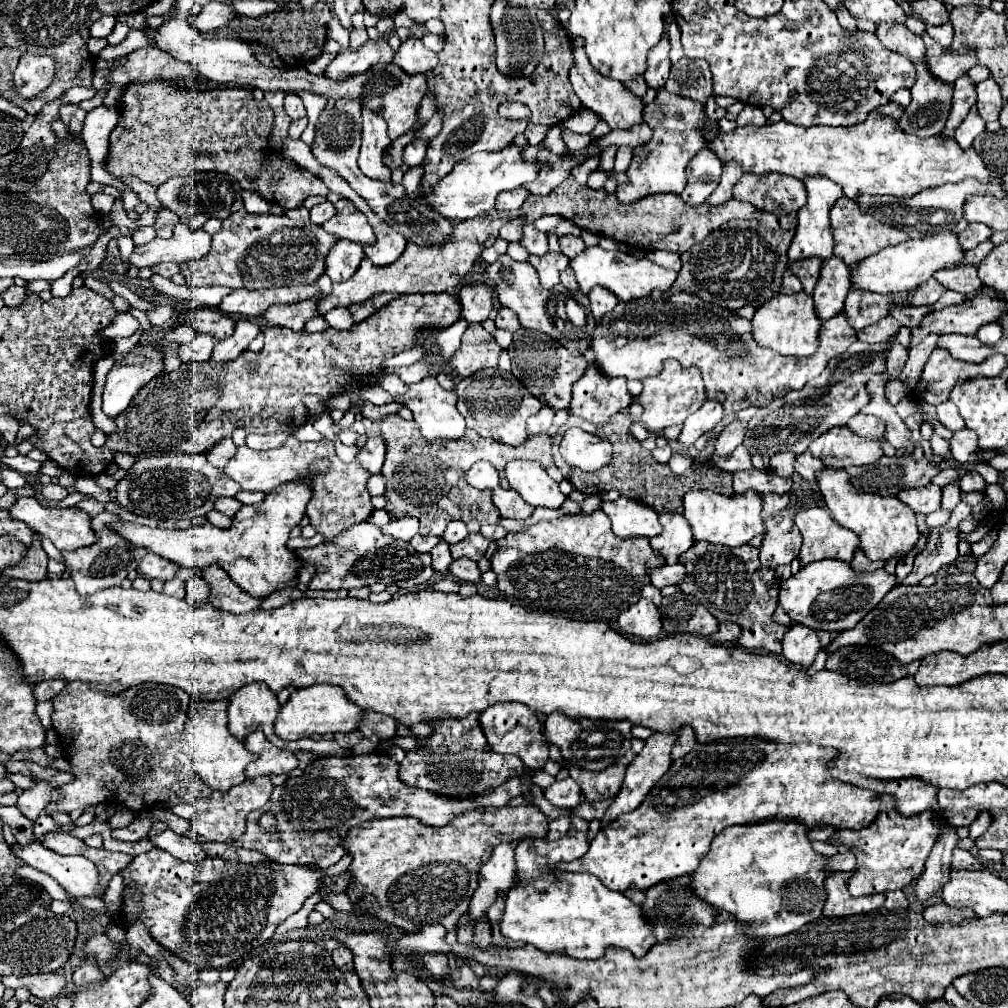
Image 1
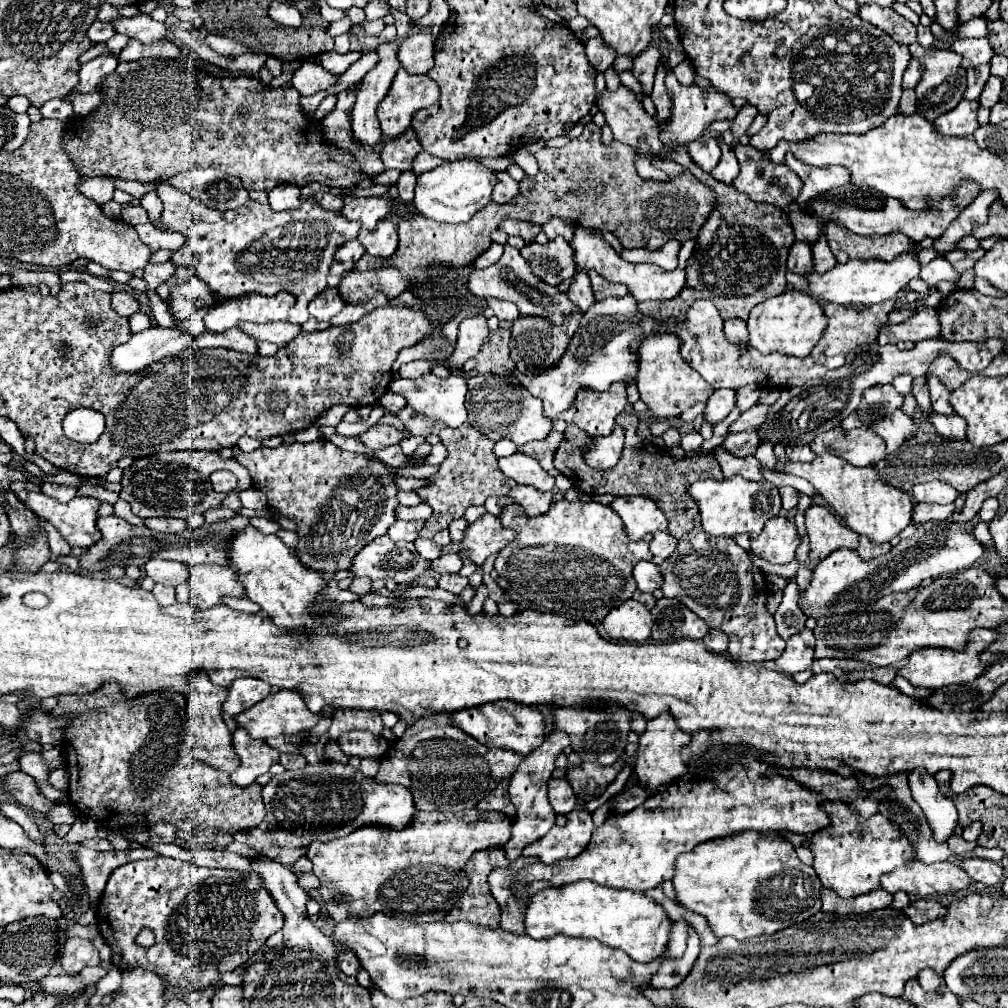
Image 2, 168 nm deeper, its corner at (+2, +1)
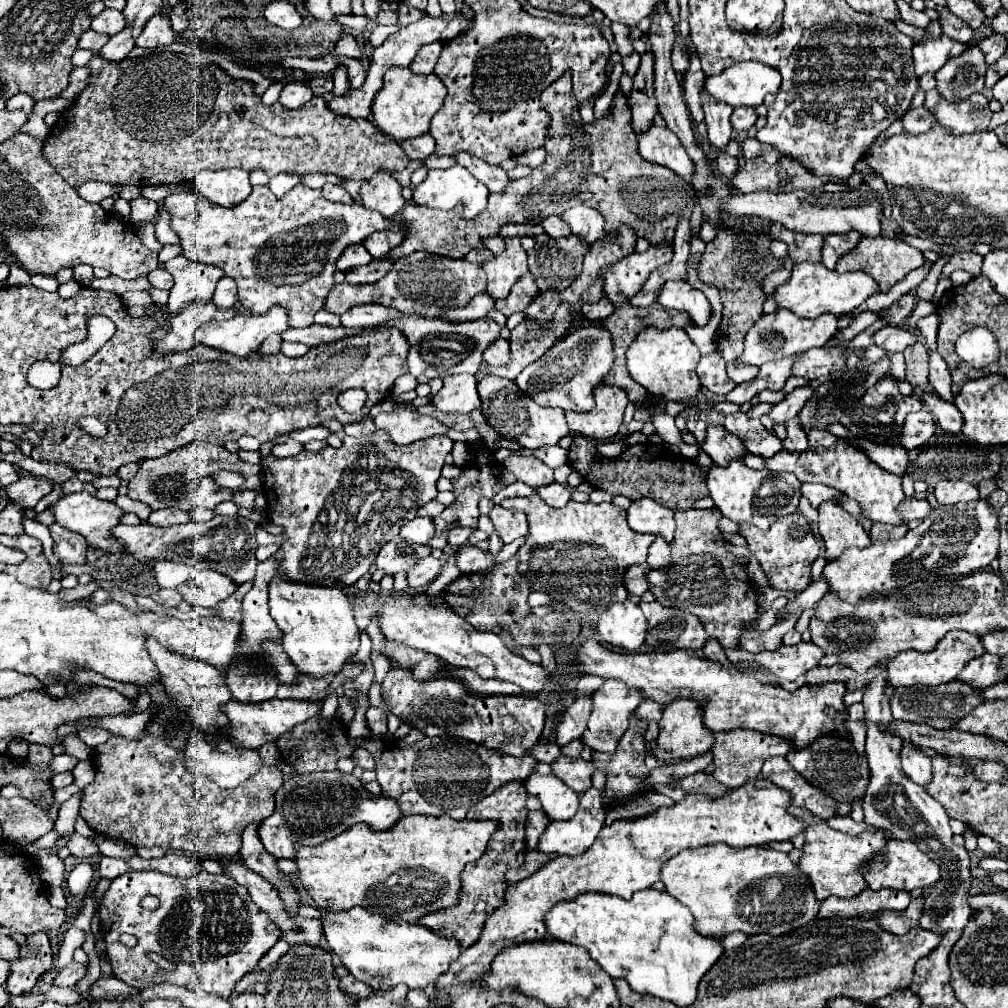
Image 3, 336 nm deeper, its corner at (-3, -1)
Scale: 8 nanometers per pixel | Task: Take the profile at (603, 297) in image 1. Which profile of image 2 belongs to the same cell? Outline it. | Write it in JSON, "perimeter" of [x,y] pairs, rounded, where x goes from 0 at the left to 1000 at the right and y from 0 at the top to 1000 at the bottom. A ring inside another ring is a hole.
{"perimeter":[[[583,270],[585,278],[587,278],[587,288],[589,288],[589,294],[591,298],[599,298],[599,296],[605,296],[605,294],[621,294],[623,292],[623,286],[619,286],[619,282],[607,282],[603,278],[599,278],[593,270]]]}

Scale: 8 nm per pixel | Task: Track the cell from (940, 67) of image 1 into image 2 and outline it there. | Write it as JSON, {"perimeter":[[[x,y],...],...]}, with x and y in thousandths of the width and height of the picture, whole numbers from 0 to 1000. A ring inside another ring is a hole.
{"perimeter":[[[952,38],[944,44],[944,50],[956,56],[956,60],[954,60],[956,67],[966,67],[972,63],[978,63],[986,56],[986,50],[984,50],[980,38]]]}

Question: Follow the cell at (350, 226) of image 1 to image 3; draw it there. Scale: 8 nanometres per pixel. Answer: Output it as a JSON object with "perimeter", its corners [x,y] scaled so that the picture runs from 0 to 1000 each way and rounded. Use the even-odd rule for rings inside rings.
{"perimeter":[[[382,171],[370,173],[370,177],[358,185],[356,194],[358,204],[376,210],[380,216],[390,216],[402,204],[396,181]]]}

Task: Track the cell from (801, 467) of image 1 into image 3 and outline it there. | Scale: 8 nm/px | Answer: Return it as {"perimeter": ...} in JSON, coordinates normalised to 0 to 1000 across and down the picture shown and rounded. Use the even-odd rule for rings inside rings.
{"perimeter":[[[785,415],[783,419],[779,419],[781,423],[781,437],[777,438],[777,444],[783,448],[801,448],[803,446],[803,438],[801,438],[801,431],[795,425],[793,415]]]}

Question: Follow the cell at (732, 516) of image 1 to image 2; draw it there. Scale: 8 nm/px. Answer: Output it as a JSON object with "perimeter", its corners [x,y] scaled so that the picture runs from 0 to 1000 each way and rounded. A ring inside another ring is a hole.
{"perimeter":[[[736,472],[718,476],[692,476],[683,484],[685,492],[694,502],[696,522],[706,532],[728,532],[728,530],[754,530],[760,516],[768,514],[776,506],[772,484],[760,476],[746,478]]]}

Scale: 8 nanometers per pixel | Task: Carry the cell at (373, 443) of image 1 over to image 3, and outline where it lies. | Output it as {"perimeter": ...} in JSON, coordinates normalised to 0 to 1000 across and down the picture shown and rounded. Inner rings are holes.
{"perimeter":[[[392,403],[388,409],[372,413],[372,423],[374,427],[384,429],[388,438],[394,442],[404,442],[406,438],[443,429],[443,425],[436,417],[428,413],[418,413],[406,403]]]}

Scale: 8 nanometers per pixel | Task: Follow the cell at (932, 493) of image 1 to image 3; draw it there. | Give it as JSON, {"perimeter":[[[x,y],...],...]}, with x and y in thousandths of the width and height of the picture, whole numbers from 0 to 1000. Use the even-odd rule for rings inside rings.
{"perimeter":[[[955,476],[947,478],[932,478],[928,482],[928,494],[932,502],[951,500],[951,498],[963,498],[965,494],[971,494],[971,486],[965,480],[957,480]]]}

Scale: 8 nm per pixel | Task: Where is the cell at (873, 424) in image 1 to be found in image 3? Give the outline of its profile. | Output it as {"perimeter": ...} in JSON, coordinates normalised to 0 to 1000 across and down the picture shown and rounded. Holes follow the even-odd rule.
{"perimeter":[[[920,407],[904,409],[904,411],[900,411],[900,415],[896,419],[892,440],[898,446],[908,446],[910,442],[924,437],[928,433],[928,429],[930,429],[930,423],[928,423],[926,411],[922,411]]]}

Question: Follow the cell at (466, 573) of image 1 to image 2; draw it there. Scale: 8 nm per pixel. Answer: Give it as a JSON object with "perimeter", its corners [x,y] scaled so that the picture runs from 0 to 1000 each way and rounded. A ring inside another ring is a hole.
{"perimeter":[[[440,550],[433,556],[429,556],[427,560],[429,560],[427,565],[435,567],[435,569],[454,569],[458,563],[458,556],[454,554],[454,550]]]}

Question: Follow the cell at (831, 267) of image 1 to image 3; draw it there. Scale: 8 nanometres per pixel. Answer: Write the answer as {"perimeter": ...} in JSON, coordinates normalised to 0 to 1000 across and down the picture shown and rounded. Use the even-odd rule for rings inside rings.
{"perimeter":[[[820,232],[814,248],[814,260],[820,268],[828,268],[828,262],[834,252],[842,250],[850,240],[854,238],[854,232]]]}

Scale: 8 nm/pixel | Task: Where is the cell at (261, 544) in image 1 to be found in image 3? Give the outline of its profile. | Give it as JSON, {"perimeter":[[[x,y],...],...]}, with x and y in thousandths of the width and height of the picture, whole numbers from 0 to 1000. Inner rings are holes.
{"perimeter":[[[275,569],[267,577],[267,605],[279,625],[279,639],[295,665],[309,673],[330,673],[356,643],[350,601],[336,583],[291,577]]]}

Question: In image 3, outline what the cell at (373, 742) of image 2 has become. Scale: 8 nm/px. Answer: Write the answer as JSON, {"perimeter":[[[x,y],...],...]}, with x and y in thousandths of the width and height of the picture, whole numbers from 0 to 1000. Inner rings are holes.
{"perimeter":[[[356,740],[356,742],[352,742],[352,744],[350,744],[348,752],[350,752],[350,756],[352,756],[354,760],[370,764],[370,750],[368,750],[368,746],[366,746],[366,744],[362,744],[362,742],[358,742],[358,740]]]}

